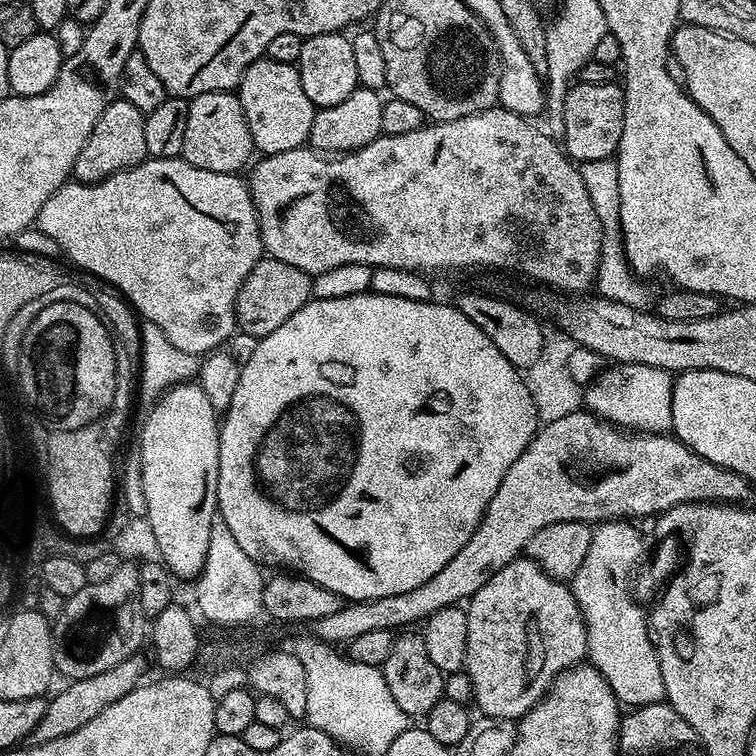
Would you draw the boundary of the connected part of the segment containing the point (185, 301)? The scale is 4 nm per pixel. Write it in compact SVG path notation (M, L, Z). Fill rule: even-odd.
M171 156L170 158L146 158L141 164L134 165L133 168L123 168L114 174L107 176L105 180L95 182L69 182L61 186L55 194L42 206L38 214L36 224L54 242L58 242L61 253L66 254L80 268L85 268L88 272L93 272L100 280L105 280L108 286L115 289L120 296L125 297L133 309L147 323L157 324L178 346L178 350L188 352L191 356L199 357L203 354L211 353L219 349L223 340L228 340L232 336L232 331L237 331L236 322L236 299L242 286L242 282L250 274L254 265L262 259L264 252L264 242L260 237L260 216L256 213L256 204L252 201L252 190L247 179L243 180L243 175L235 172L215 172L194 166L189 160Z

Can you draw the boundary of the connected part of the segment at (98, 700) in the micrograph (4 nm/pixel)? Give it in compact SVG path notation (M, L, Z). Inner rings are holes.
M133 654L124 660L118 666L110 670L102 670L102 674L94 674L90 678L71 681L56 697L47 701L42 718L38 726L33 730L31 739L36 744L45 744L54 742L54 738L62 738L66 734L74 734L74 730L82 730L90 718L98 718L106 706L126 698L141 683L144 672L144 660L140 654Z

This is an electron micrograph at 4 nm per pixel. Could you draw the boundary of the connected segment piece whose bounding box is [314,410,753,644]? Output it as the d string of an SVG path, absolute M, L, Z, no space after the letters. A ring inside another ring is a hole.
M579 410L567 414L566 417L560 418L557 421L545 423L543 427L537 431L536 435L533 436L532 441L526 446L526 450L522 450L522 454L514 462L514 466L510 466L510 470L506 470L506 478L502 478L502 482L498 486L494 498L490 498L490 502L484 511L484 517L481 518L480 525L474 530L470 542L466 542L466 546L462 546L462 550L458 550L458 554L454 554L454 558L450 558L450 562L446 562L446 566L442 566L442 570L438 570L438 574L434 574L434 578L430 578L422 586L418 586L414 590L403 592L397 596L387 596L386 598L378 598L377 600L348 602L339 608L331 609L323 618L321 618L321 620L315 621L315 639L320 642L330 642L332 644L340 644L343 640L344 643L351 642L354 638L358 638L358 634L370 634L370 630L382 630L383 628L396 630L396 627L402 624L414 624L416 622L418 624L419 622L427 620L429 616L433 616L440 608L459 605L461 602L467 601L472 597L491 576L498 574L498 570L502 570L502 566L506 566L510 561L517 559L517 557L527 549L528 544L534 538L534 534L538 534L538 530L542 530L551 524L557 524L558 522L582 522L583 524L592 526L597 522L612 522L617 518L632 518L628 516L653 515L652 517L655 517L661 512L668 512L674 506L678 506L679 504L711 502L714 504L744 506L749 503L748 499L752 496L752 488L753 485L742 474L738 474L734 470L723 468L714 462L710 462L706 458L702 458L698 453L692 451L688 445L677 440L675 435L653 434L651 432L641 432L639 430L624 431L617 427L617 425L597 416L595 412L587 410Z

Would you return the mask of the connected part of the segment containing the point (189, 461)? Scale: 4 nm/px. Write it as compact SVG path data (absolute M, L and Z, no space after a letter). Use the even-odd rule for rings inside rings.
M181 382L167 389L161 396L164 397L153 406L152 413L149 414L148 421L145 422L144 429L140 432L140 441L138 441L138 447L141 450L142 456L141 474L146 498L146 523L148 528L151 529L151 539L154 541L154 548L160 551L158 553L159 559L167 564L177 577L192 576L191 578L196 578L204 571L204 559L210 550L212 526L218 520L218 505L216 503L218 470L220 469L220 424L218 423L218 409L212 405L203 387L196 382Z

